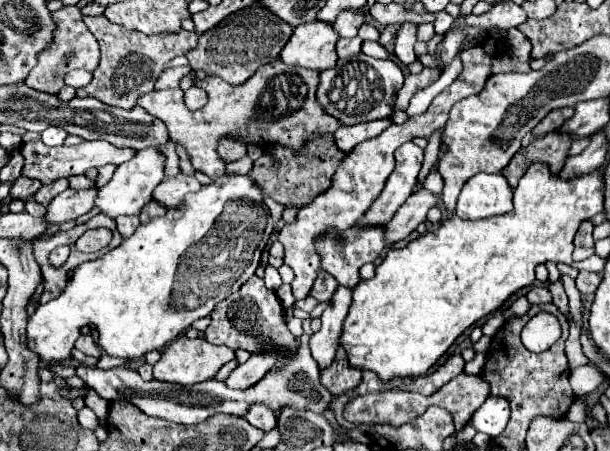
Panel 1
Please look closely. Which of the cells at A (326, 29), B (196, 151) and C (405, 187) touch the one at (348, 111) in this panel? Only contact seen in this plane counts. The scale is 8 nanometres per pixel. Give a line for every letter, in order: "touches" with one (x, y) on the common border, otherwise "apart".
A: touches (330, 67)
B: touches (322, 104)
C: apart

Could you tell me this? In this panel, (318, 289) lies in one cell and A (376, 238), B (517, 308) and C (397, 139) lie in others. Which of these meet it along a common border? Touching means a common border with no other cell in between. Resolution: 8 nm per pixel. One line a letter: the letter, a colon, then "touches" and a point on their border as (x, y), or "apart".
A: touches (330, 273)
B: apart
C: touches (314, 280)

